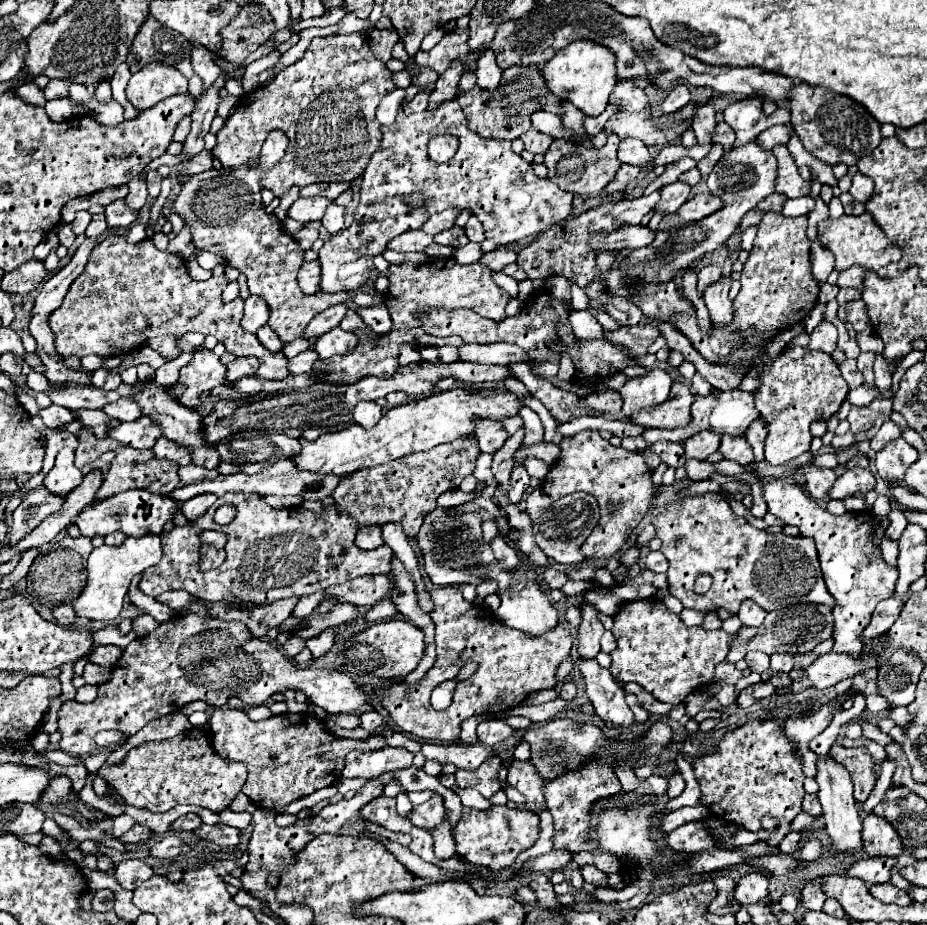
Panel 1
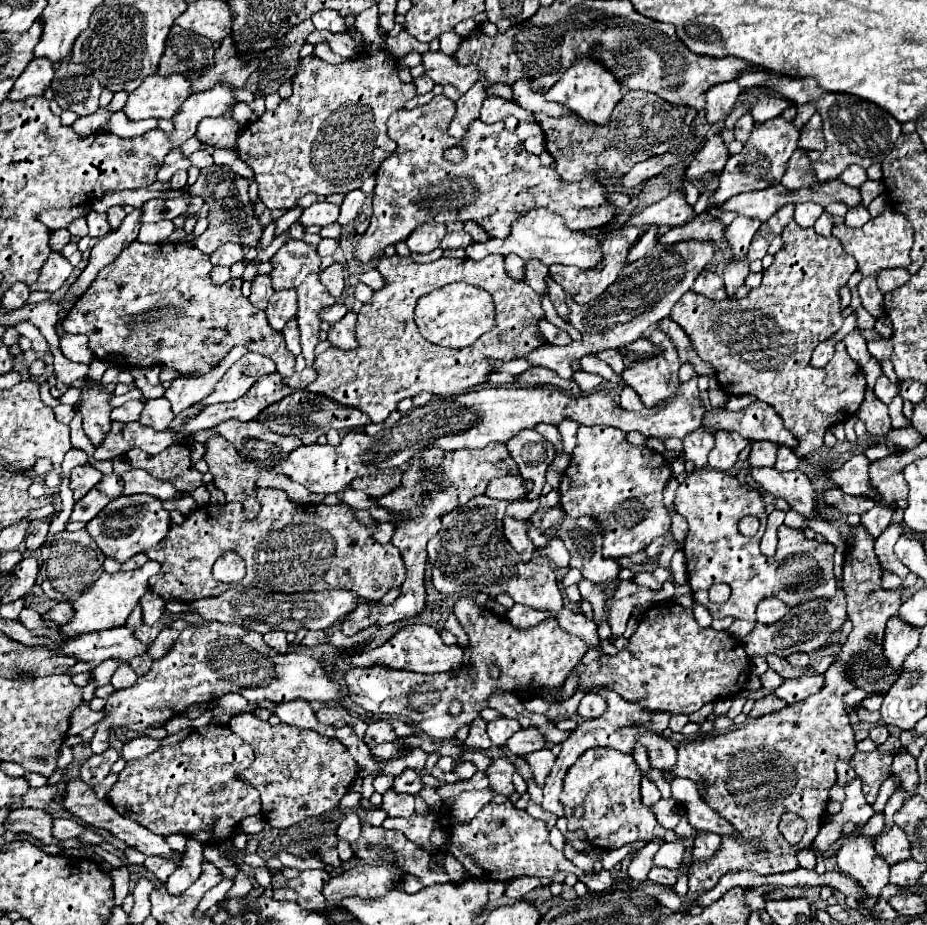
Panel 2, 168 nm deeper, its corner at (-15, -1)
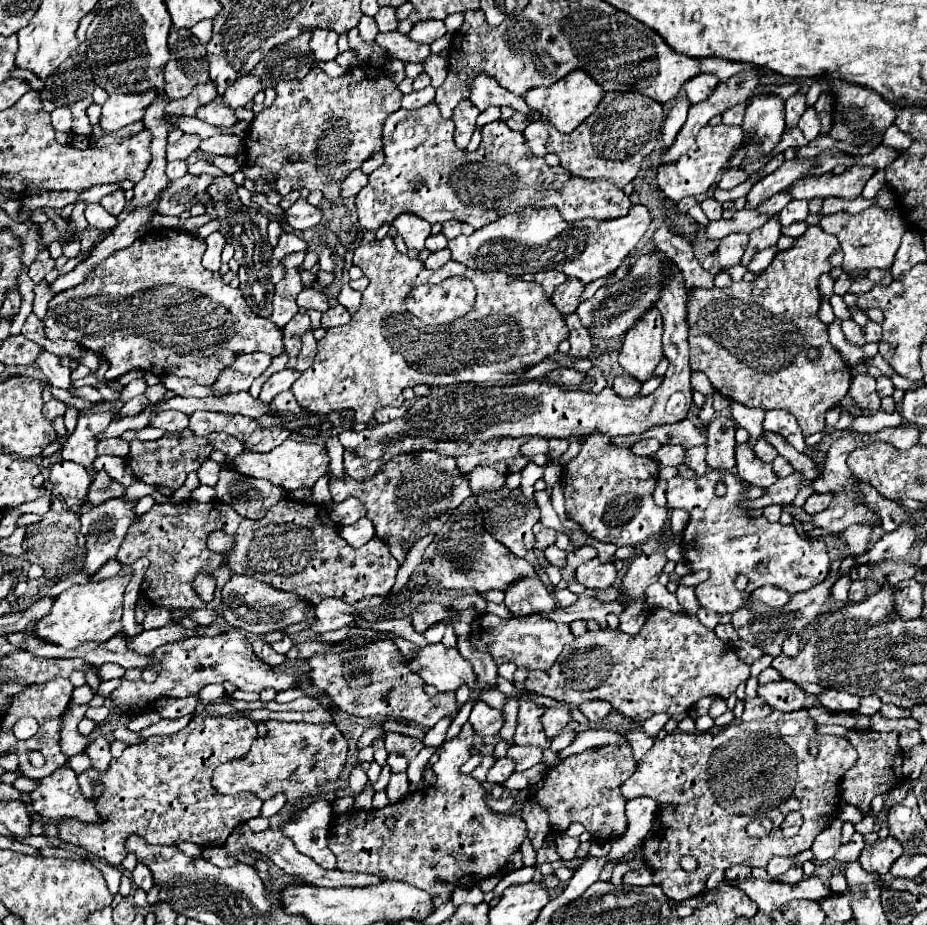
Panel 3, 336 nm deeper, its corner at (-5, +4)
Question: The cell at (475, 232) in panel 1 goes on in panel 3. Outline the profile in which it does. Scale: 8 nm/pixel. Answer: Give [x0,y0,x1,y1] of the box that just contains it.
[443,220,475,238]

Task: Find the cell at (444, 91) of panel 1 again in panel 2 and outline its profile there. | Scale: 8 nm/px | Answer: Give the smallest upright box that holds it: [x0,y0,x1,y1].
[451,85,485,139]

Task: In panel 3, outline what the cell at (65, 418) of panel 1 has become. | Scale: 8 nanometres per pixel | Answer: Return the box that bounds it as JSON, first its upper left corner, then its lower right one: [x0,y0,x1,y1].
[43,400,65,420]

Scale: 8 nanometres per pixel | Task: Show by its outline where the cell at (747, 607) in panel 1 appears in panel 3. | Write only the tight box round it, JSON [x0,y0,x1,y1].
[751,586,789,608]

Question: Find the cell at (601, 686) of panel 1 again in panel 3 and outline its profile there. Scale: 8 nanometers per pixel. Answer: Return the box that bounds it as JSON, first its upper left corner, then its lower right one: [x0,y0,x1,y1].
[505,580,557,618]

